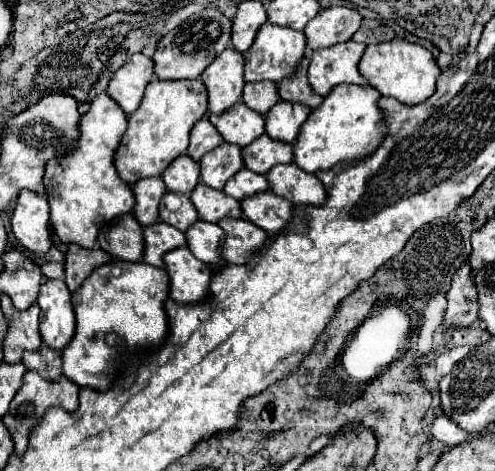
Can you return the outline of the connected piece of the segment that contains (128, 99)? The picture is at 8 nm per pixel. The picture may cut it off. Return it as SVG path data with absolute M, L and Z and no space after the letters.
M134 54L126 64L114 74L108 84L108 94L120 104L120 108L130 116L140 106L146 86L154 76L154 62L144 54Z

